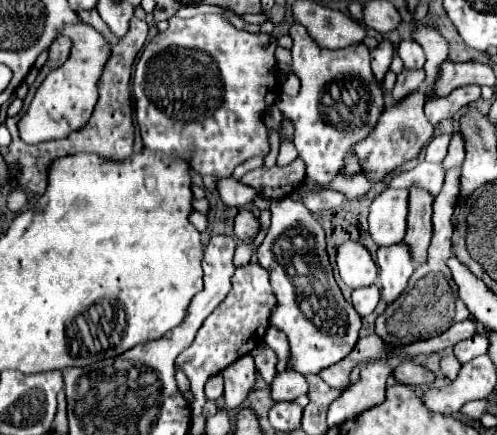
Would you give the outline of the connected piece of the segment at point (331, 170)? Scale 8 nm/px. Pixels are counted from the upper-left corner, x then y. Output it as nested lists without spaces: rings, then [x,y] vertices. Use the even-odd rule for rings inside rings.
[[[299,23],[289,29],[289,35],[293,39],[293,71],[301,79],[301,91],[297,97],[279,97],[277,107],[293,119],[293,145],[305,161],[307,179],[327,185],[337,177],[345,153],[375,127],[385,105],[383,91],[371,73],[369,49],[363,43],[335,51],[323,49]],[[331,83],[339,83],[337,91],[329,89]]]

